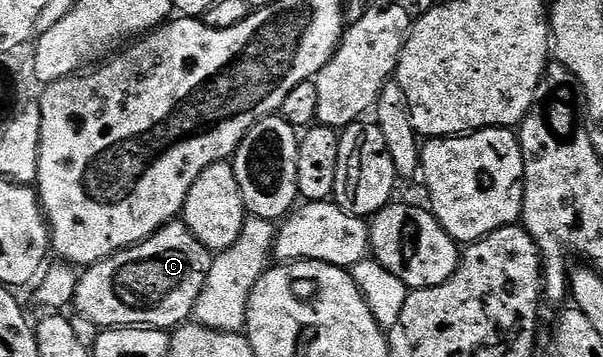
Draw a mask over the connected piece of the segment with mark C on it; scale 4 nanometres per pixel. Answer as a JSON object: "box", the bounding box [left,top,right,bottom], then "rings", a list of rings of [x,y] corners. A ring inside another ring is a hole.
{"box":[76,220,214,330],"rings":[[[180,220],[170,221],[146,241],[86,268],[77,279],[76,312],[91,319],[91,323],[95,323],[100,330],[176,330],[193,317],[193,308],[199,299],[199,291],[203,291],[203,283],[207,283],[207,271],[211,271],[213,259],[214,254],[210,253],[207,247],[203,247],[199,239],[195,239],[195,235],[185,224]]]}

